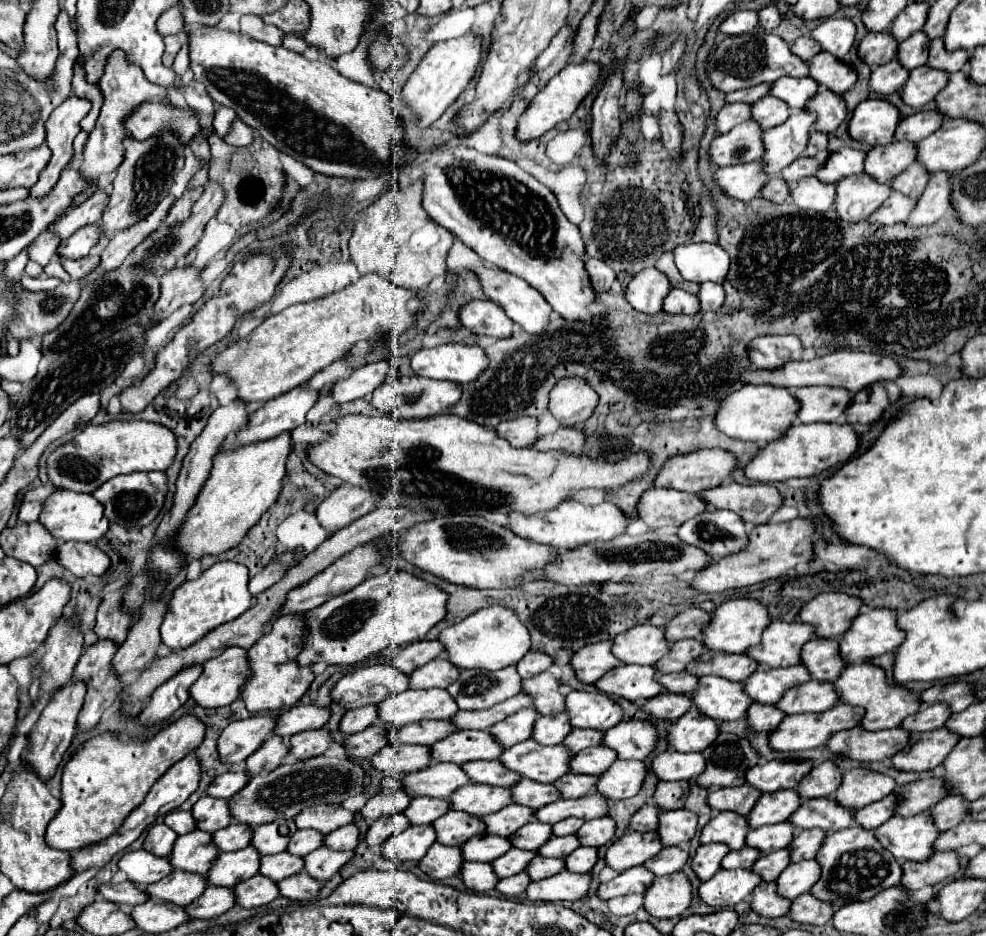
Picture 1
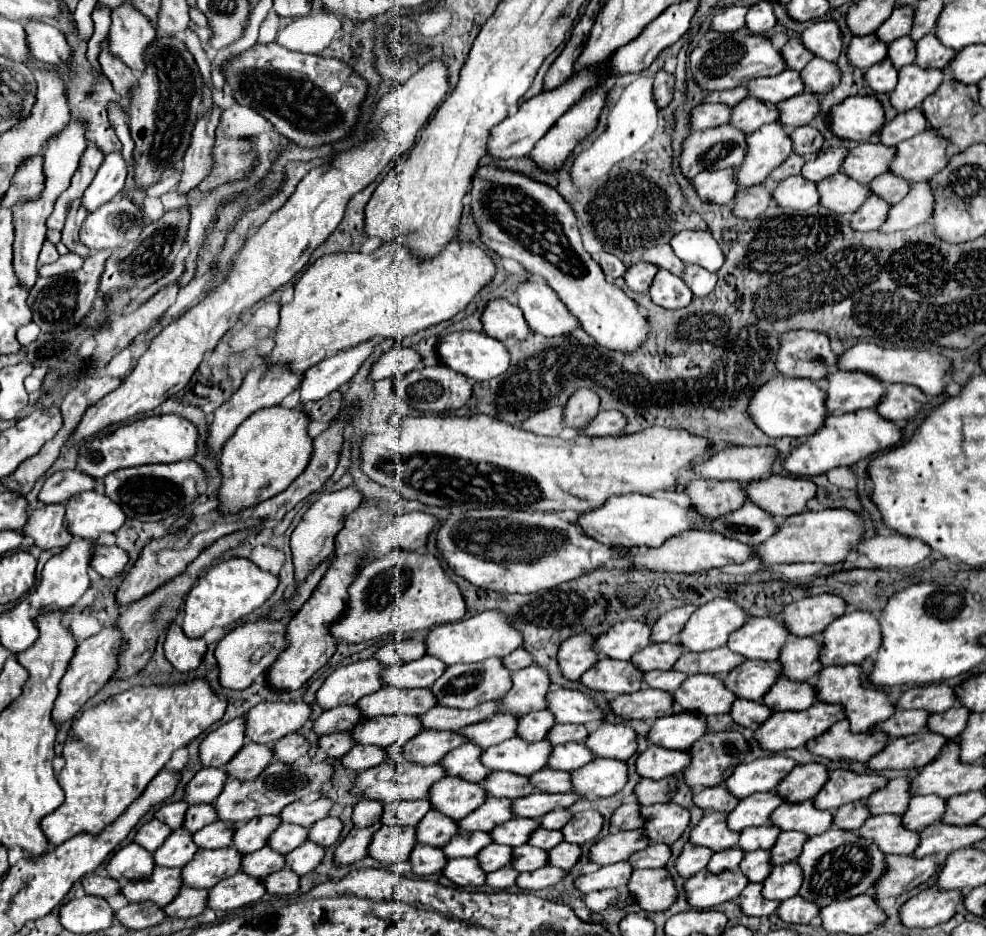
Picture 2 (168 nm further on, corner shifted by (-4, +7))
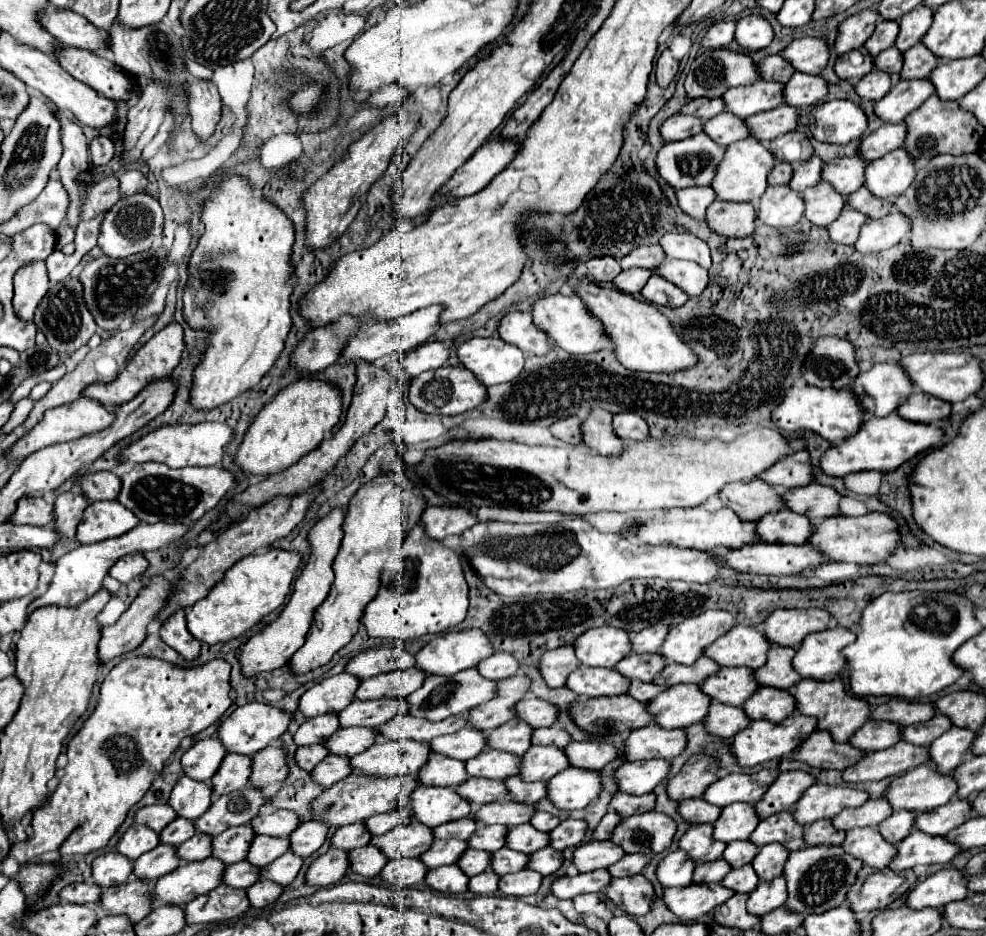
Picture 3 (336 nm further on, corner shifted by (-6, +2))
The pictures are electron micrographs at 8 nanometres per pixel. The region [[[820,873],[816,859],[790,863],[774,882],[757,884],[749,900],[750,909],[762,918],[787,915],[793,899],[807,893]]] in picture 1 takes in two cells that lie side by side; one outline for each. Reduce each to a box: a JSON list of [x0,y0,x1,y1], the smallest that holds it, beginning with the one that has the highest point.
[[774,859,821,902],[750,882,791,918]]

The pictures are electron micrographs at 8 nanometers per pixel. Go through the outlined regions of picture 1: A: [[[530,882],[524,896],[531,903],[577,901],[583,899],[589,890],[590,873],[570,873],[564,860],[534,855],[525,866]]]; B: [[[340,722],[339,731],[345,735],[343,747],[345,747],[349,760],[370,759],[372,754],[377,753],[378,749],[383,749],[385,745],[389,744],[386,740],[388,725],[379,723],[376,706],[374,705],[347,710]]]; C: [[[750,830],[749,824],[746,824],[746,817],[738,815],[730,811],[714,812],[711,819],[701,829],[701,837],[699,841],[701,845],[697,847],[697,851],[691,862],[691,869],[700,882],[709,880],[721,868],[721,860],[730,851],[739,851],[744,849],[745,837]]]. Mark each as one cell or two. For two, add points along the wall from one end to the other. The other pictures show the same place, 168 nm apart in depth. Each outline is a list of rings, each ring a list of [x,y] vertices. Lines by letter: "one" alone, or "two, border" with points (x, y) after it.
A: two, border (564, 869), (544, 878), (530, 880)
B: two, border (378, 723), (376, 722), (367, 728), (345, 736)
C: two, border (701, 844), (723, 843), (730, 849)

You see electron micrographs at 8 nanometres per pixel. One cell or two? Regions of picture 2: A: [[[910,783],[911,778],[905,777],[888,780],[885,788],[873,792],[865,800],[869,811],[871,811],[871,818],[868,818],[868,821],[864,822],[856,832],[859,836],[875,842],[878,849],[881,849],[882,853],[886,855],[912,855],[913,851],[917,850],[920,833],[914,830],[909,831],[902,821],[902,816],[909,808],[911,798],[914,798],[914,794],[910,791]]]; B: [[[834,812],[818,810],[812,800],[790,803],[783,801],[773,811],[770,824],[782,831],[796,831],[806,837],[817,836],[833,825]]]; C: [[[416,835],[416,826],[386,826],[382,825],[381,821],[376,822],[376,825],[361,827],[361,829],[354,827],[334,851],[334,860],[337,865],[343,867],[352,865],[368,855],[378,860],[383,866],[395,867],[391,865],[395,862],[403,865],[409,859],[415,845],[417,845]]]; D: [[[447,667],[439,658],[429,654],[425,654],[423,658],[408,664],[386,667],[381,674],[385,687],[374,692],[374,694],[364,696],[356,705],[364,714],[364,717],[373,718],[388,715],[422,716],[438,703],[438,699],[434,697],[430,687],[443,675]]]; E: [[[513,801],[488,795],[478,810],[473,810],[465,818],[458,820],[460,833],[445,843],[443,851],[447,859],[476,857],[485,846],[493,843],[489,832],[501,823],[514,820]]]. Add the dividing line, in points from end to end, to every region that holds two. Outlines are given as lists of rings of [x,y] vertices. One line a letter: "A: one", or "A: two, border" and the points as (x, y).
A: two, border (871, 815), (895, 813), (901, 816)
B: one
C: two, border (381, 824), (369, 840), (366, 851), (368, 854)
D: two, border (385, 686), (407, 688), (429, 688)
E: two, border (461, 831), (481, 830), (488, 832)

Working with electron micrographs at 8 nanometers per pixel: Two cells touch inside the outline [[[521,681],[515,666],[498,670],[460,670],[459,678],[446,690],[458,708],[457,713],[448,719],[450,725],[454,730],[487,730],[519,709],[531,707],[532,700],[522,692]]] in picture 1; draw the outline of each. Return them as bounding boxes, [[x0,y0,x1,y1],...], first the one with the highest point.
[[446,666,521,710],[448,692,532,730]]

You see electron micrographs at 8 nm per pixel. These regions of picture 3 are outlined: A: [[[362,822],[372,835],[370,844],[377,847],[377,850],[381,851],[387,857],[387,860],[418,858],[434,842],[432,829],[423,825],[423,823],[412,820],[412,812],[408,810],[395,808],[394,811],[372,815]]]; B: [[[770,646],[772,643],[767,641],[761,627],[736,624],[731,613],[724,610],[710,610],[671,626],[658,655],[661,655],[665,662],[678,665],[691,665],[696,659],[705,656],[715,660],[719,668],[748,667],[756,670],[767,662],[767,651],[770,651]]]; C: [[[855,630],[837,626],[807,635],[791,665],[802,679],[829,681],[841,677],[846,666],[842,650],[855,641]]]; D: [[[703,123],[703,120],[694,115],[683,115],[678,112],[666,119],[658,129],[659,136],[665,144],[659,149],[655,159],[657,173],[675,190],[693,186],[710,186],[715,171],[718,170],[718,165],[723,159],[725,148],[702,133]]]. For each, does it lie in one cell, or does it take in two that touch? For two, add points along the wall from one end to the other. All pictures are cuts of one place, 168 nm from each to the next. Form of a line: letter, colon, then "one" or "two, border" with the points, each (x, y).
A: two, border (411, 820), (393, 826), (383, 834), (372, 836)
B: two, border (736, 624), (713, 641), (702, 652), (703, 655)
C: one
D: two, border (701, 133), (698, 132), (679, 140), (665, 142)

